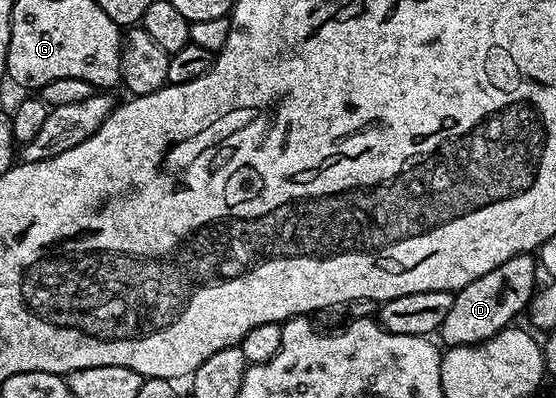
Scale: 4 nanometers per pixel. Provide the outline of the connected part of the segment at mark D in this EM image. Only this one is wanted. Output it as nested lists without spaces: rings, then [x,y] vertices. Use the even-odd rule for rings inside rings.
[[[532,255],[512,256],[507,258],[507,262],[503,262],[503,266],[499,266],[495,270],[491,270],[487,274],[483,274],[483,278],[475,278],[475,282],[471,282],[467,286],[463,286],[455,293],[451,302],[451,310],[447,314],[447,318],[443,318],[439,329],[440,343],[442,345],[454,348],[455,346],[467,346],[468,344],[482,344],[485,340],[492,340],[500,337],[501,332],[517,315],[524,313],[529,307],[529,302],[533,298],[533,293],[538,287],[537,272],[539,276],[539,264]]]

